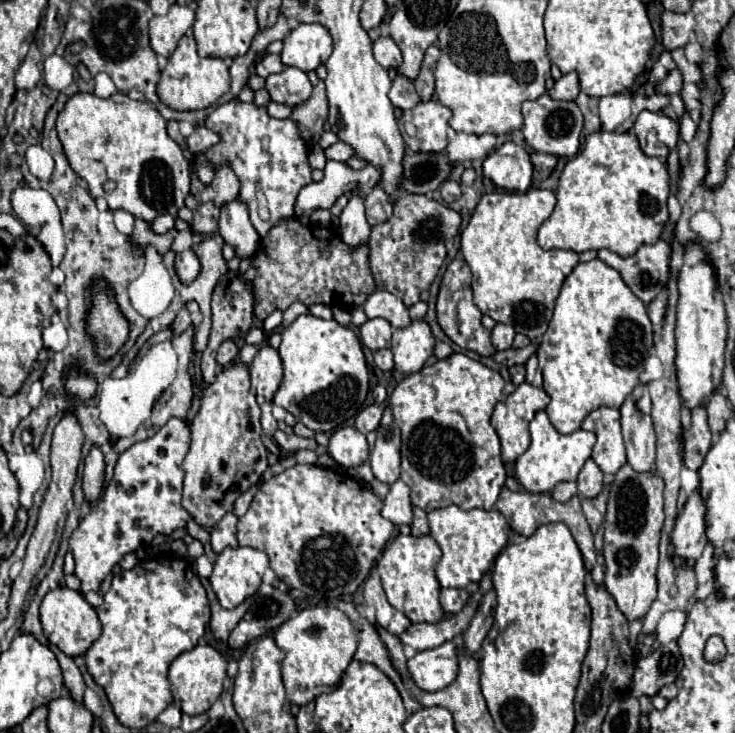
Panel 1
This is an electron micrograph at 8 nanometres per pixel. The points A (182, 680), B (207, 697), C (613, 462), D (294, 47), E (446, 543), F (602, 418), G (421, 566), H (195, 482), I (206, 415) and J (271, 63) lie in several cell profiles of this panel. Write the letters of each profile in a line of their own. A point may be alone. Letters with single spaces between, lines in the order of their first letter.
A B
C F
D
E
G
H I
J

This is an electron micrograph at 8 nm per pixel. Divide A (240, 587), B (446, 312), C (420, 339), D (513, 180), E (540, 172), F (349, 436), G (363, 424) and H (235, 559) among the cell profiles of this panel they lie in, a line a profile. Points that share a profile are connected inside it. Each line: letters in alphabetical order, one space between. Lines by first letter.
A H
B
C
D
E
F
G

